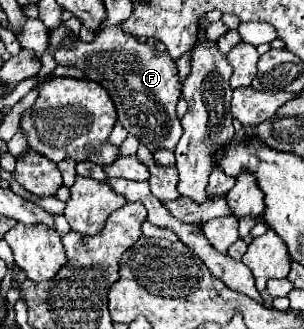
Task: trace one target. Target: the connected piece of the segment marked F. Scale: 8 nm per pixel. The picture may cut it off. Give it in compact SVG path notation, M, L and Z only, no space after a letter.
M64 26L50 32L50 46L56 48L54 56L58 64L76 66L86 72L88 80L102 84L116 106L120 124L136 136L140 144L150 150L174 150L182 136L182 126L176 116L176 104L182 98L176 62L166 52L158 52L154 46L142 44L136 36L124 32L122 26L108 26L100 30L90 44L74 40L66 48L62 46L64 38L68 38Z

